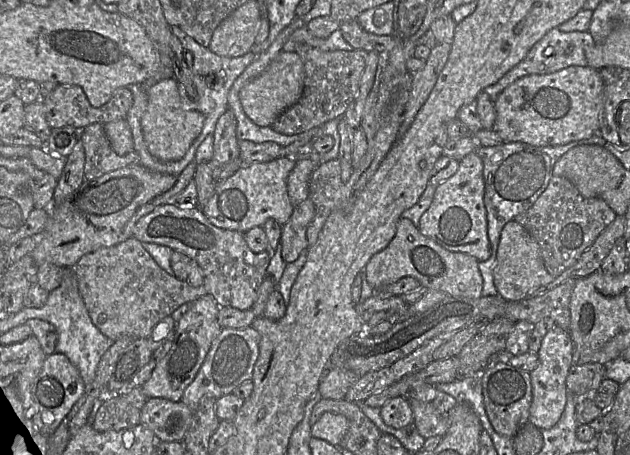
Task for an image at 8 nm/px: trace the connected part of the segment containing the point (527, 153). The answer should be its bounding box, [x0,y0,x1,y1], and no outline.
[476,133,610,296]

